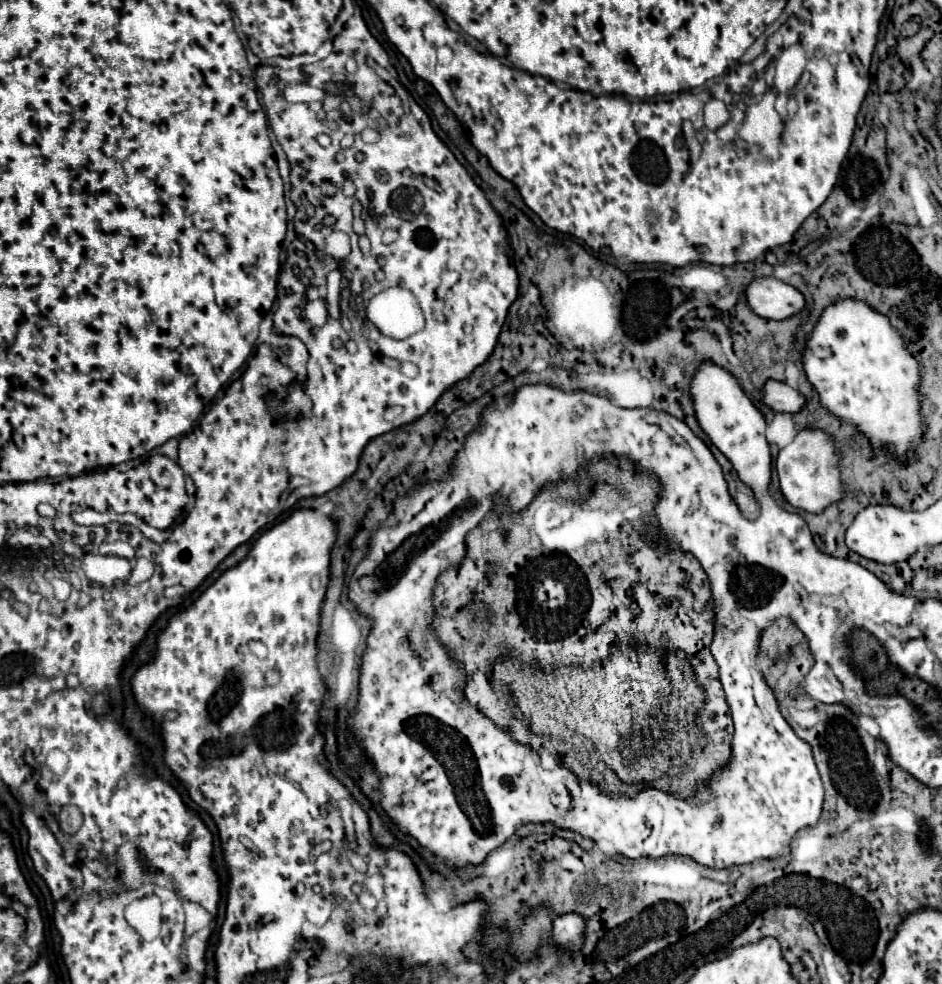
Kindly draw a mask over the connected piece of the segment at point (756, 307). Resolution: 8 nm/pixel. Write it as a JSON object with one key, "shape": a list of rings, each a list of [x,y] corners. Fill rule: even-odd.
{"shape":[[[775,277],[755,279],[747,287],[747,301],[757,315],[775,321],[797,315],[805,307],[803,293]]]}

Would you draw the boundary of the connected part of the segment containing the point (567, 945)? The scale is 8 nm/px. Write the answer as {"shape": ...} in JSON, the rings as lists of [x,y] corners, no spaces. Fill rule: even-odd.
{"shape":[[[575,913],[557,917],[553,921],[553,941],[559,949],[571,949],[573,953],[579,953],[583,945],[583,917]]]}

